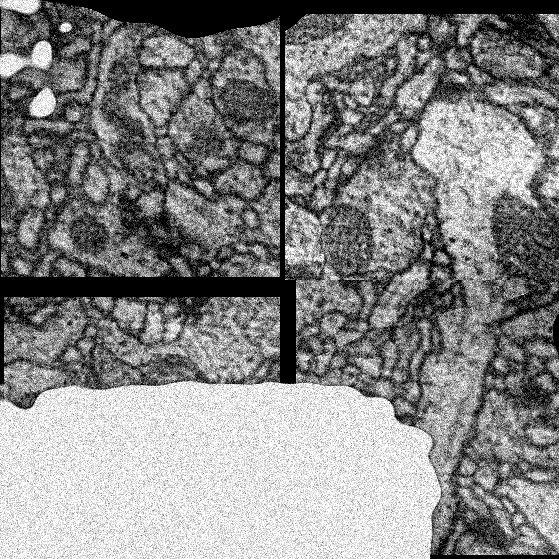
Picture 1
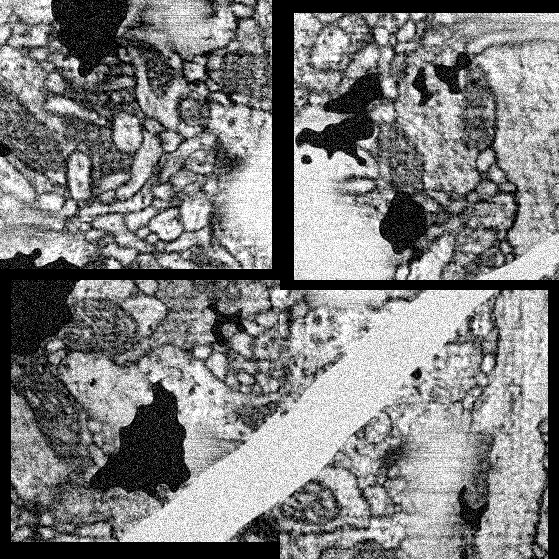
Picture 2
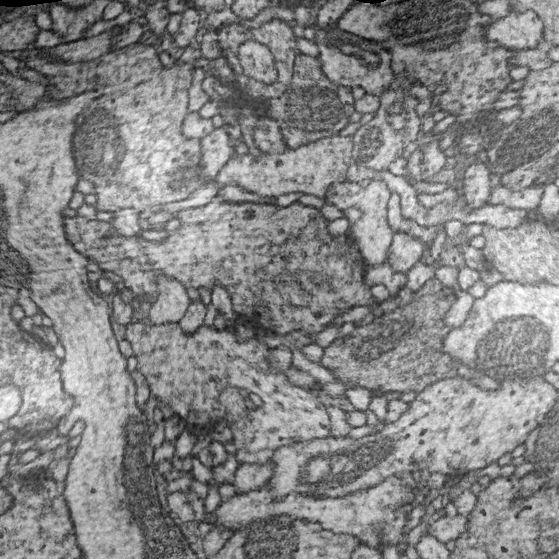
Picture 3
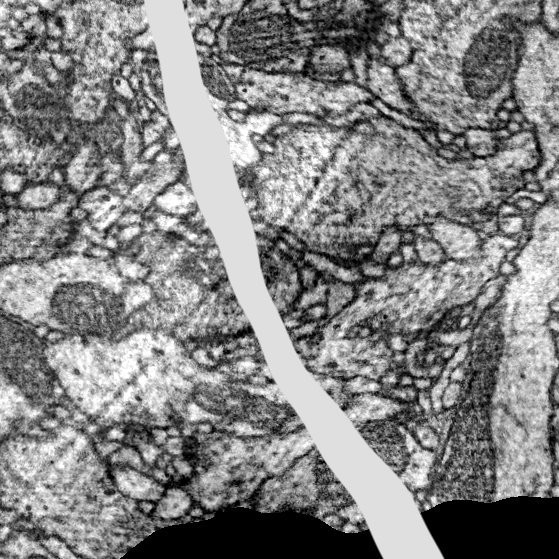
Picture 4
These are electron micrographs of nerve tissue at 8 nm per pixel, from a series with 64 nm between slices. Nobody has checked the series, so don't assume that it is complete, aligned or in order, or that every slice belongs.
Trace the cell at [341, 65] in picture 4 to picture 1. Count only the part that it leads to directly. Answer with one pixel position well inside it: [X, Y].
[243, 179]

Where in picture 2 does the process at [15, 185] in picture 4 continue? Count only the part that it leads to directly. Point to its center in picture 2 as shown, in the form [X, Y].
[52, 203]

